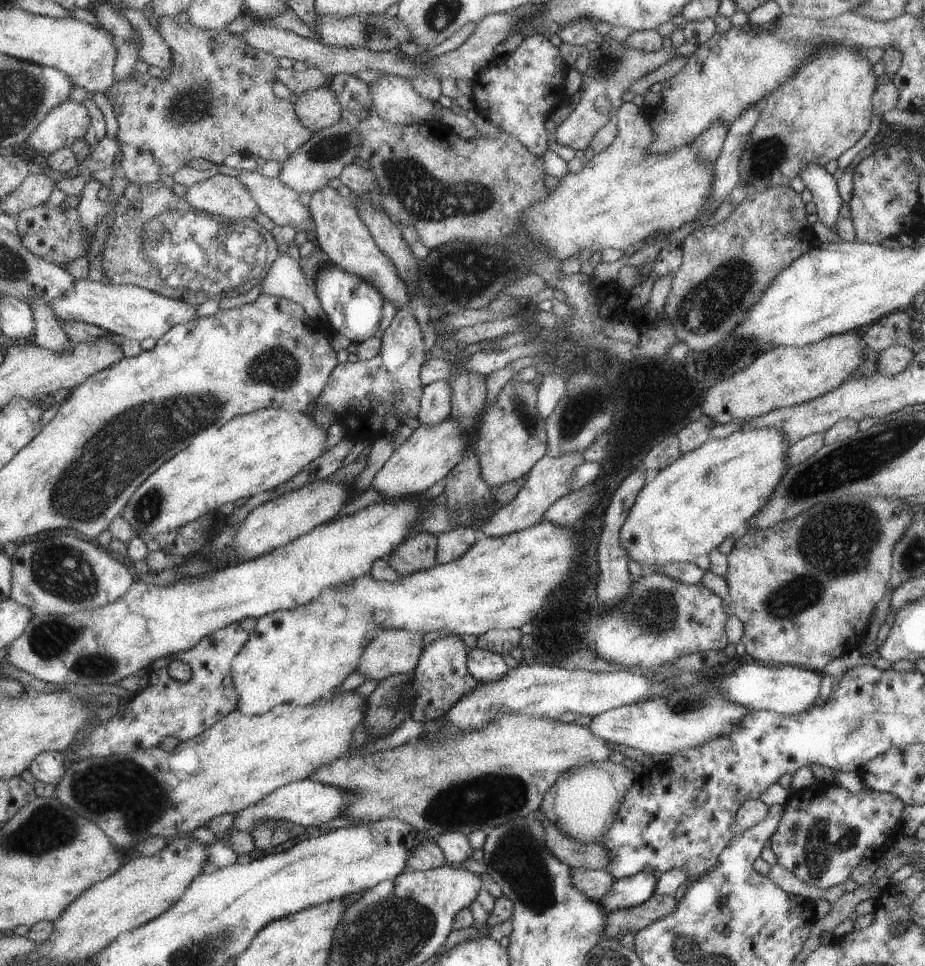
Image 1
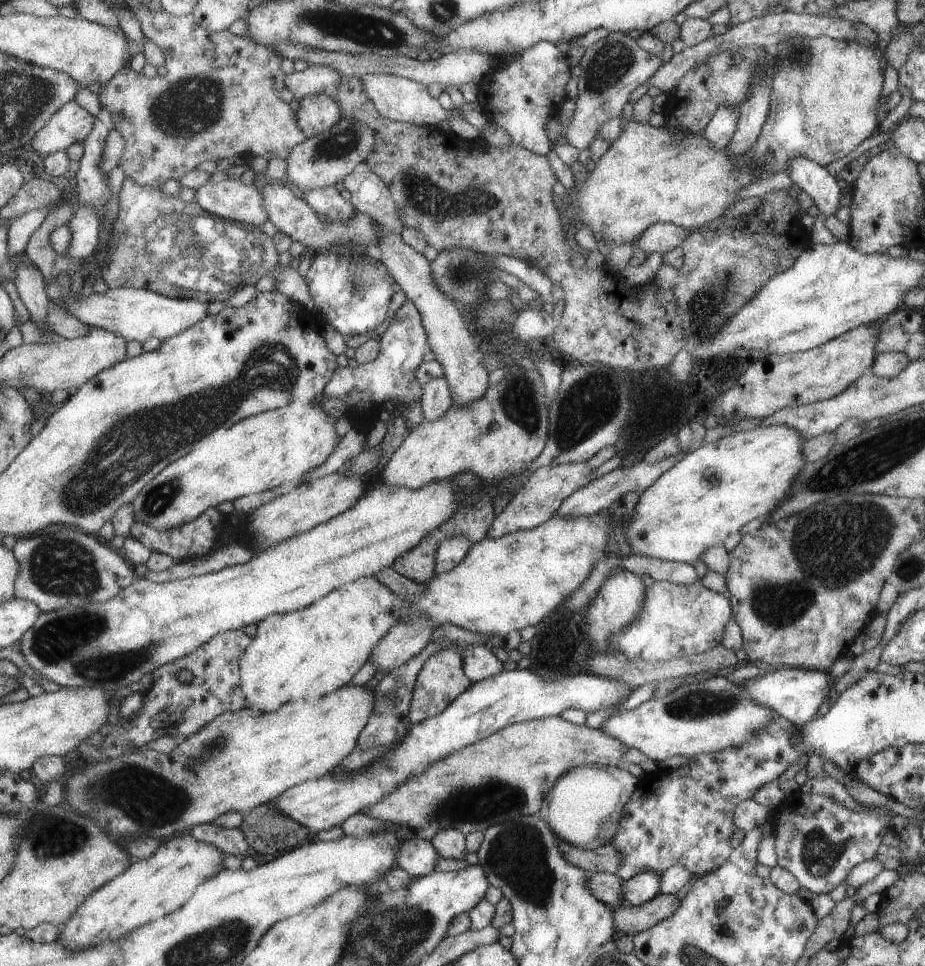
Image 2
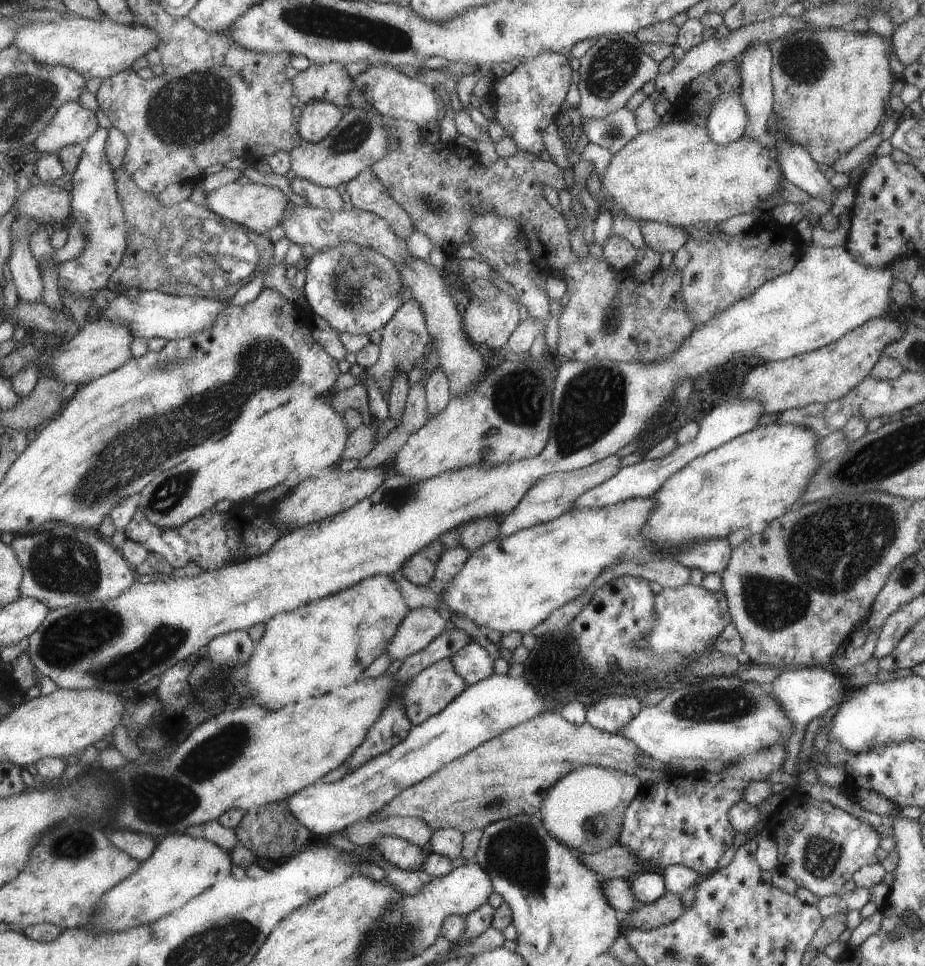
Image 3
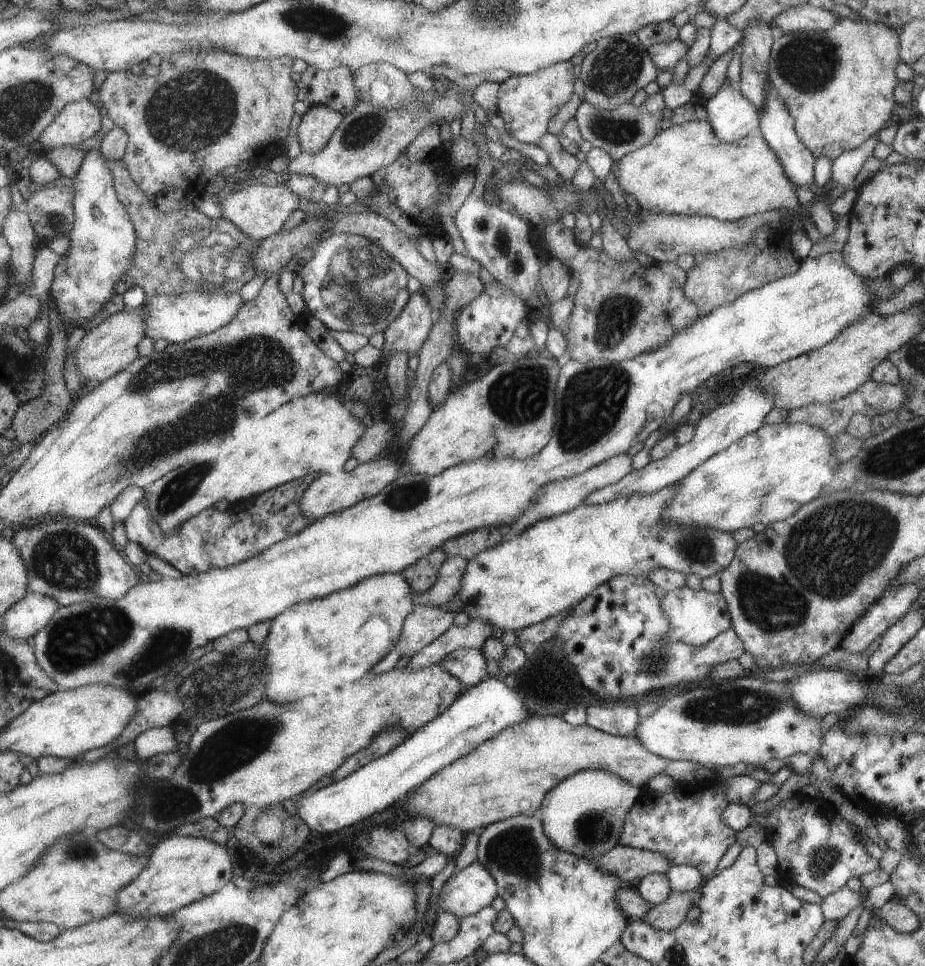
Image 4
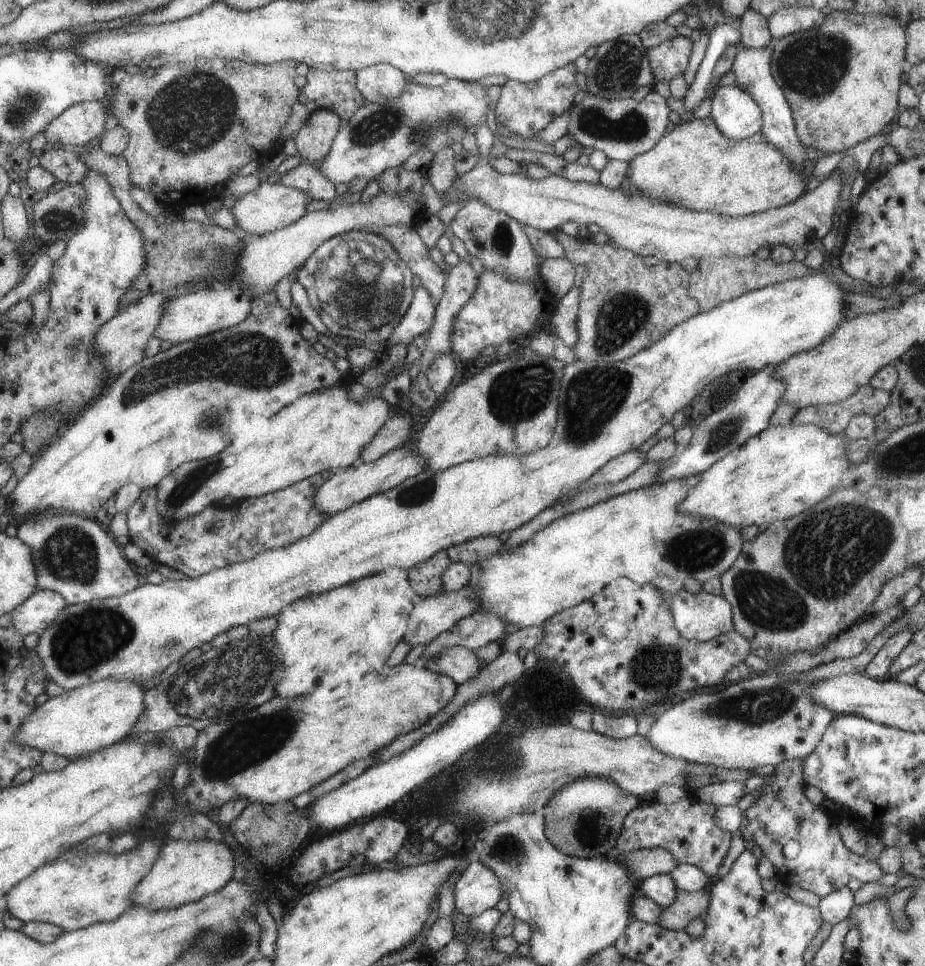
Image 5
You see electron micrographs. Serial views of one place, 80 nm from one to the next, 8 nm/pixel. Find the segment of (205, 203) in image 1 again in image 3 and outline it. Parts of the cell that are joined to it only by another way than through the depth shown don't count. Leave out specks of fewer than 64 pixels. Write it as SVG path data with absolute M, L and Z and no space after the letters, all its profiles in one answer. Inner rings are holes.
M238 180L227 185L223 185L215 191L207 192L207 206L209 210L216 212L224 219L232 220L241 227L248 228L249 231L256 232L257 235L265 235L275 225L279 225L286 210L287 197L277 187L251 183Z

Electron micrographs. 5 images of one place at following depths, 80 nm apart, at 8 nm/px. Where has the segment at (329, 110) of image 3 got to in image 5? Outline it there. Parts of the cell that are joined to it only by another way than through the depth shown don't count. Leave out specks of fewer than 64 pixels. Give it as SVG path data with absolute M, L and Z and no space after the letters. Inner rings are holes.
M321 109L309 114L307 121L293 138L301 161L310 165L322 163L330 152L341 123L333 111Z

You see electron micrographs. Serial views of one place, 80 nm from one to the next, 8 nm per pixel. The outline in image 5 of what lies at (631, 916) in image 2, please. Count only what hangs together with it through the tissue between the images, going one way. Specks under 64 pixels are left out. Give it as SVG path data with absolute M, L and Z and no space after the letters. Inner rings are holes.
M705 889L677 891L673 902L665 907L655 924L661 928L678 931L694 918L704 920L710 906L710 894Z

